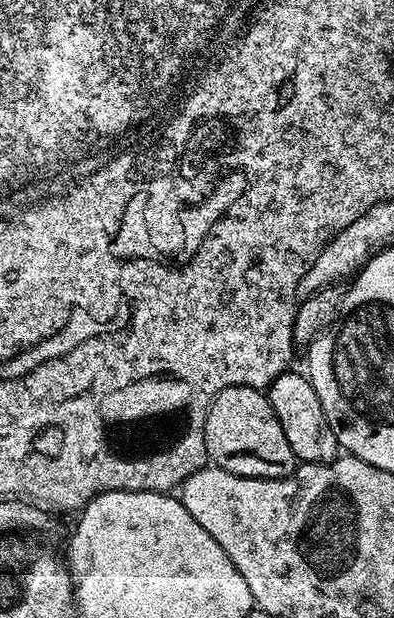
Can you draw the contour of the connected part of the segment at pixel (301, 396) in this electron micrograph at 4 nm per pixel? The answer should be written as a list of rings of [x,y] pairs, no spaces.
[[[295,370],[281,372],[270,383],[268,395],[280,426],[284,426],[284,438],[288,438],[288,446],[297,454],[299,461],[308,464],[330,464],[338,459],[340,449],[336,434],[332,434],[332,426],[328,426],[328,418],[324,414],[324,406],[320,406],[320,398],[316,398],[316,390],[309,379]]]

